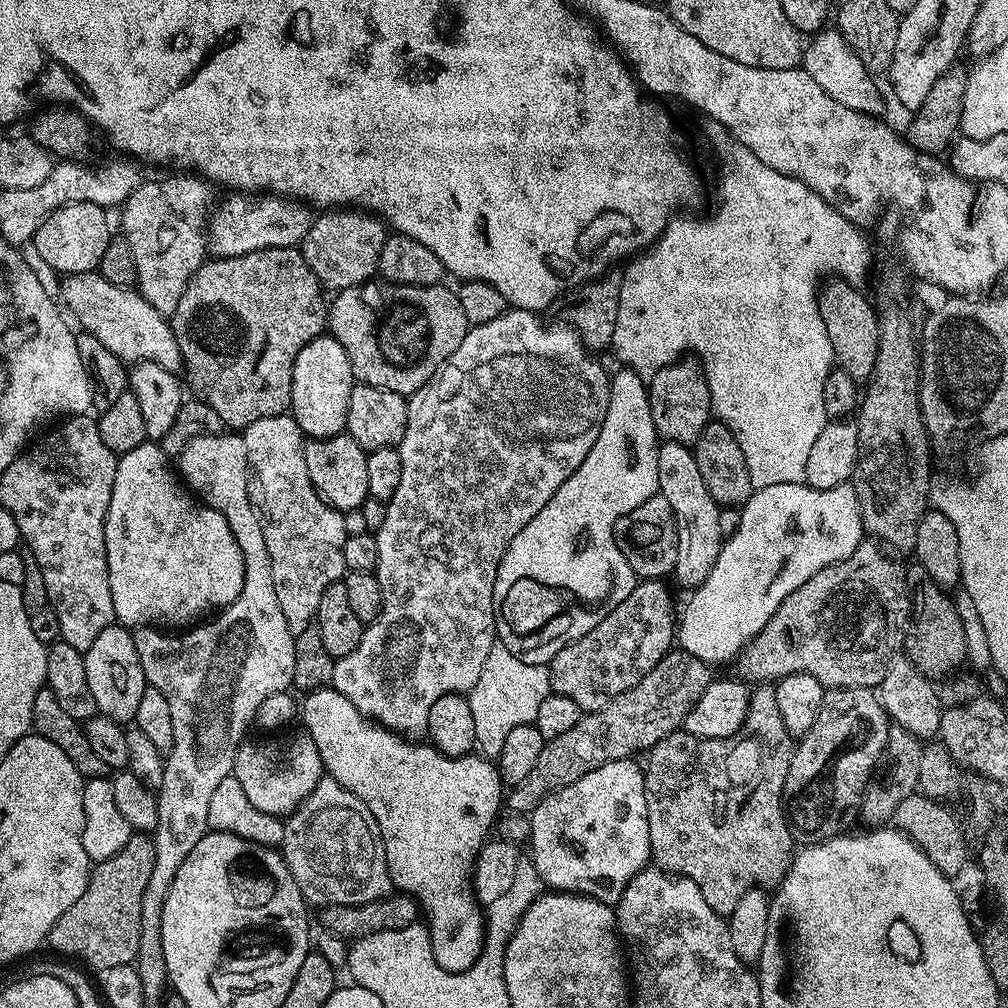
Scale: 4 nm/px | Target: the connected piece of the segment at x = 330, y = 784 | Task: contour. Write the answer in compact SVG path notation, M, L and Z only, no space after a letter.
M321 776L314 790L310 790L304 801L288 813L284 820L284 837L278 848L309 905L365 904L380 900L393 891L394 885L386 866L386 846L374 814L370 814L368 807L333 776Z

